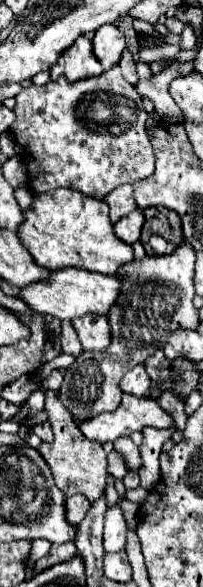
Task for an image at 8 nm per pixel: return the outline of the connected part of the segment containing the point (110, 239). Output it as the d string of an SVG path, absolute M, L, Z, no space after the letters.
M60 187L46 195L38 195L34 205L24 211L24 217L26 219L18 229L18 237L34 261L50 271L78 267L104 275L116 275L122 265L134 259L132 245L124 243L114 233L114 225L108 217L108 205L80 195L80 191Z

